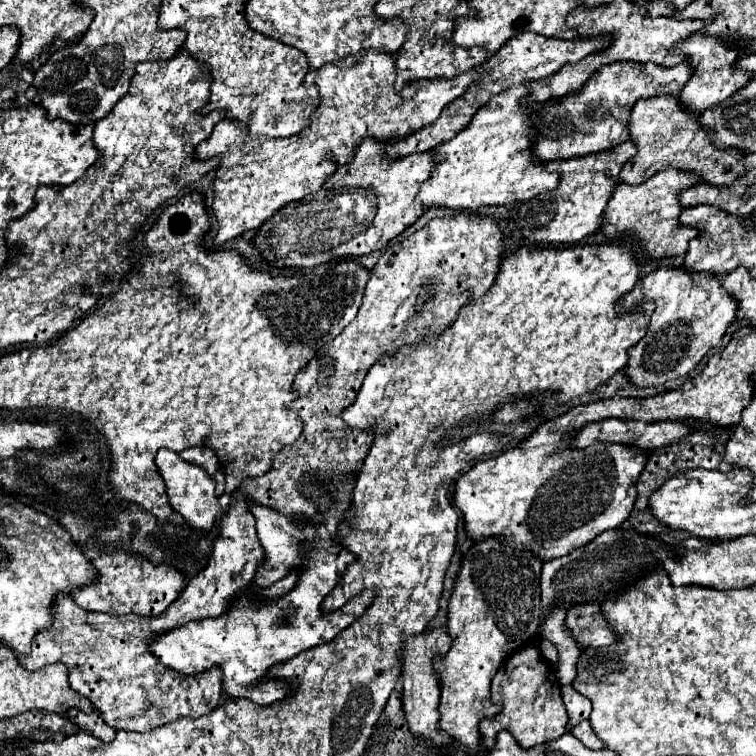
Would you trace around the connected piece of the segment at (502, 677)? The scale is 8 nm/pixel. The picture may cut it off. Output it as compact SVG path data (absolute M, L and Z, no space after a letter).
M529 645L503 661L493 677L491 703L499 703L503 709L495 719L481 721L479 731L487 741L495 741L499 731L509 731L523 749L531 749L567 733L569 715L561 699L557 677L547 661L543 661L537 645Z

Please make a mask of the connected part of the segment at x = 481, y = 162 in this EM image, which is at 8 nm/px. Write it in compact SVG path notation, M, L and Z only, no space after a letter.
M519 85L493 95L477 109L465 129L429 151L437 163L433 165L431 177L421 183L417 193L415 201L421 207L475 213L489 205L513 205L527 201L557 187L559 175L543 171L541 161L533 159L529 153L535 135L531 125L535 107L517 107L527 93L527 85Z

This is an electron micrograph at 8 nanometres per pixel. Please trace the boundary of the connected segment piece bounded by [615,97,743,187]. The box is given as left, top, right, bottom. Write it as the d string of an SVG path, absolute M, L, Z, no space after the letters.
M657 97L647 101L637 101L629 115L629 141L637 147L637 155L629 159L621 173L617 175L617 183L645 183L657 171L663 169L677 169L683 173L695 173L701 183L721 187L731 185L737 175L741 175L741 159L737 151L717 151L705 131L701 131L699 115L685 115L681 107L677 107L677 97Z

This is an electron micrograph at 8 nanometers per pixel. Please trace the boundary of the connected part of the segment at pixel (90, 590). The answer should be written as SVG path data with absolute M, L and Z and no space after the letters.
M113 551L107 555L99 555L91 561L95 565L95 569L99 571L99 583L83 587L73 591L73 601L87 609L87 611L103 611L109 613L113 611L113 615L127 615L127 613L135 613L135 615L145 615L145 617L155 617L159 613L163 613L179 595L179 591L185 587L185 575L183 571L179 571L175 565L171 563L153 563L147 557L139 555L139 553L131 553L131 551Z

